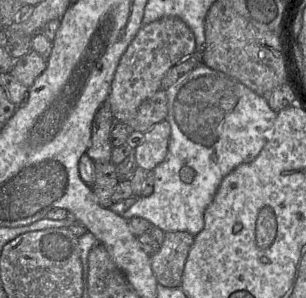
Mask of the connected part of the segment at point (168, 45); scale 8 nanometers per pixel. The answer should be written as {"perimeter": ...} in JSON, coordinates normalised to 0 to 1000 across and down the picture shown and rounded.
{"perimeter":[[[533,57],[464,87],[402,178],[363,282],[350,346],[373,403],[405,416],[431,403],[444,389],[458,352],[526,295],[526,275],[542,245],[565,221],[641,174],[644,151],[627,101],[578,57]]]}

